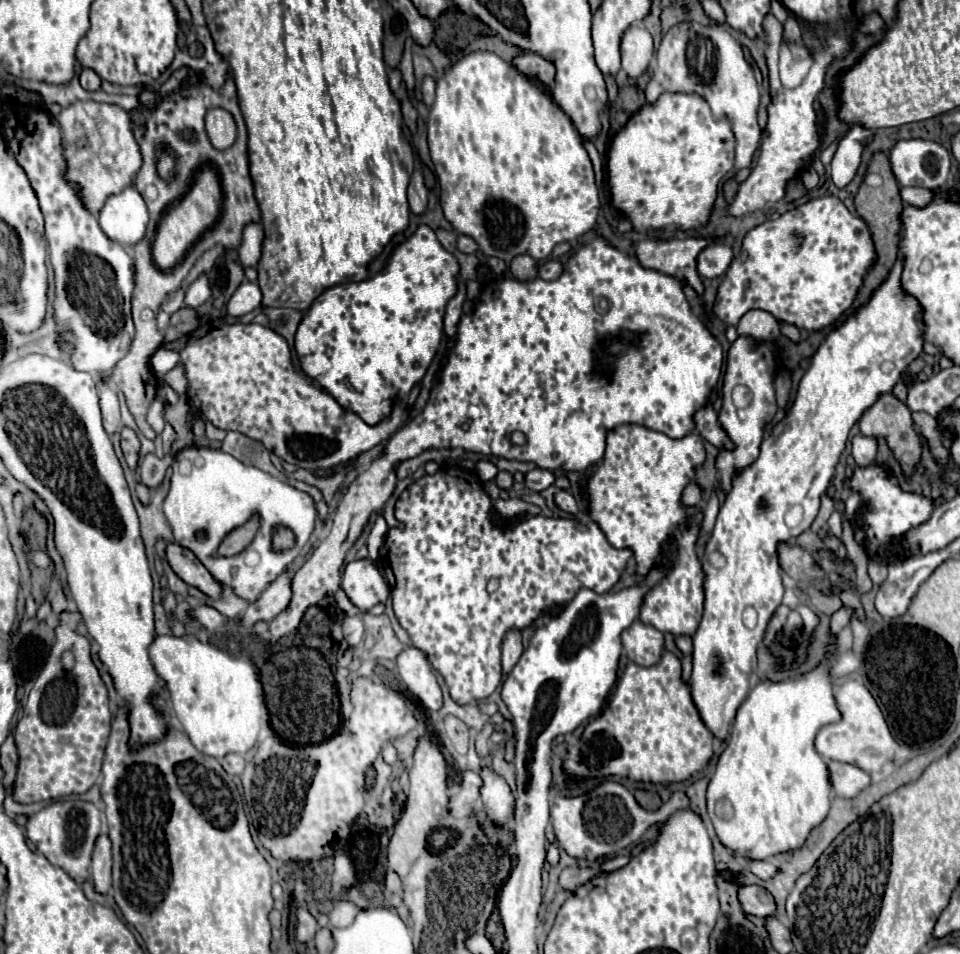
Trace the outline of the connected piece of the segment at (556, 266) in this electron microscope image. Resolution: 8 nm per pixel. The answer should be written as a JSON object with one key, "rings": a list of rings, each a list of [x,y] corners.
{"rings":[[[548,260],[538,266],[538,276],[542,280],[556,280],[560,276],[560,272],[562,272],[562,264],[558,260]]]}

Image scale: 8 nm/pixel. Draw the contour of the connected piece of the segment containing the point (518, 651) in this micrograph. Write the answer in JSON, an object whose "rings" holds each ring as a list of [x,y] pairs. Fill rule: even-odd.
{"rings":[[[516,630],[508,632],[504,642],[502,642],[502,668],[504,668],[504,674],[512,672],[512,668],[518,664],[522,654],[524,654],[524,646],[522,646],[520,632],[516,632]]]}

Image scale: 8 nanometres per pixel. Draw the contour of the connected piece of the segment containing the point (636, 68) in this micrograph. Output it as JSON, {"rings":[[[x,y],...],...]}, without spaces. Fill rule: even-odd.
{"rings":[[[632,24],[632,28],[628,28],[628,32],[624,32],[622,36],[620,52],[622,52],[622,68],[618,76],[638,78],[640,74],[646,72],[654,56],[654,42],[650,32],[640,24]]]}

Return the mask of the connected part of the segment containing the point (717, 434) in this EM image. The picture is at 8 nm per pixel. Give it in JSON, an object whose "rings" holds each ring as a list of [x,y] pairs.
{"rings":[[[704,406],[700,412],[696,412],[696,428],[702,438],[706,438],[710,444],[726,450],[734,450],[734,442],[724,432],[722,424],[718,422],[718,412],[712,406]]]}

